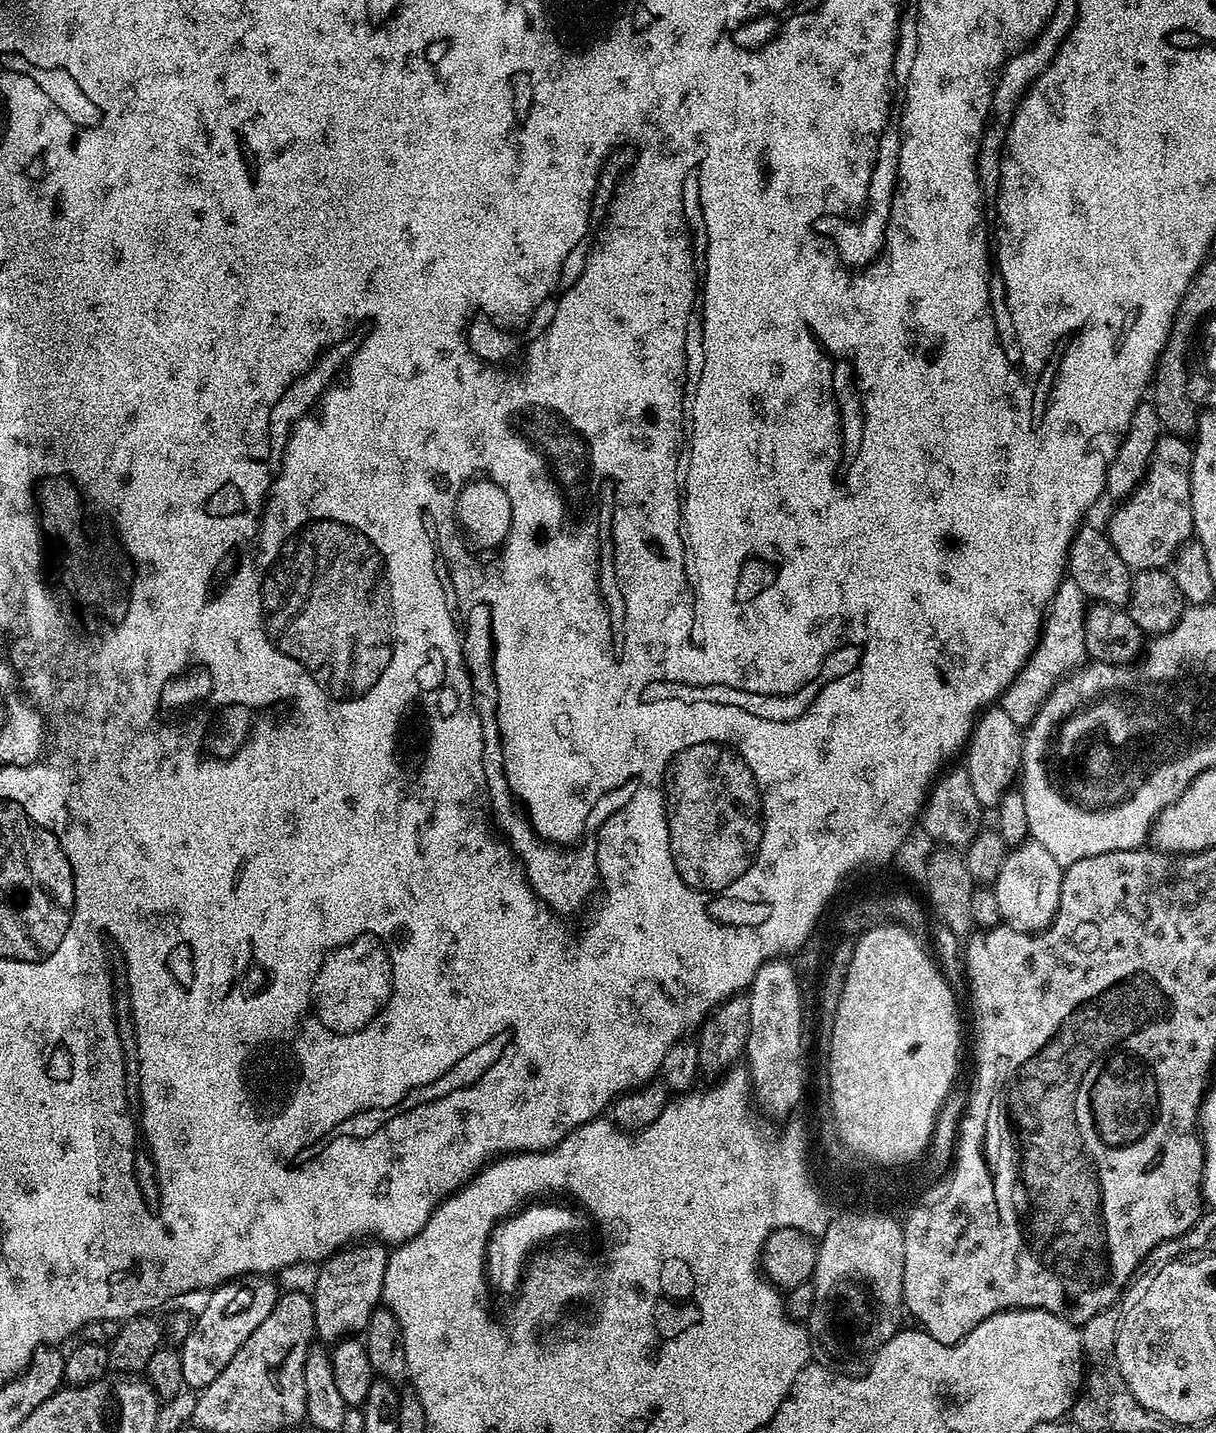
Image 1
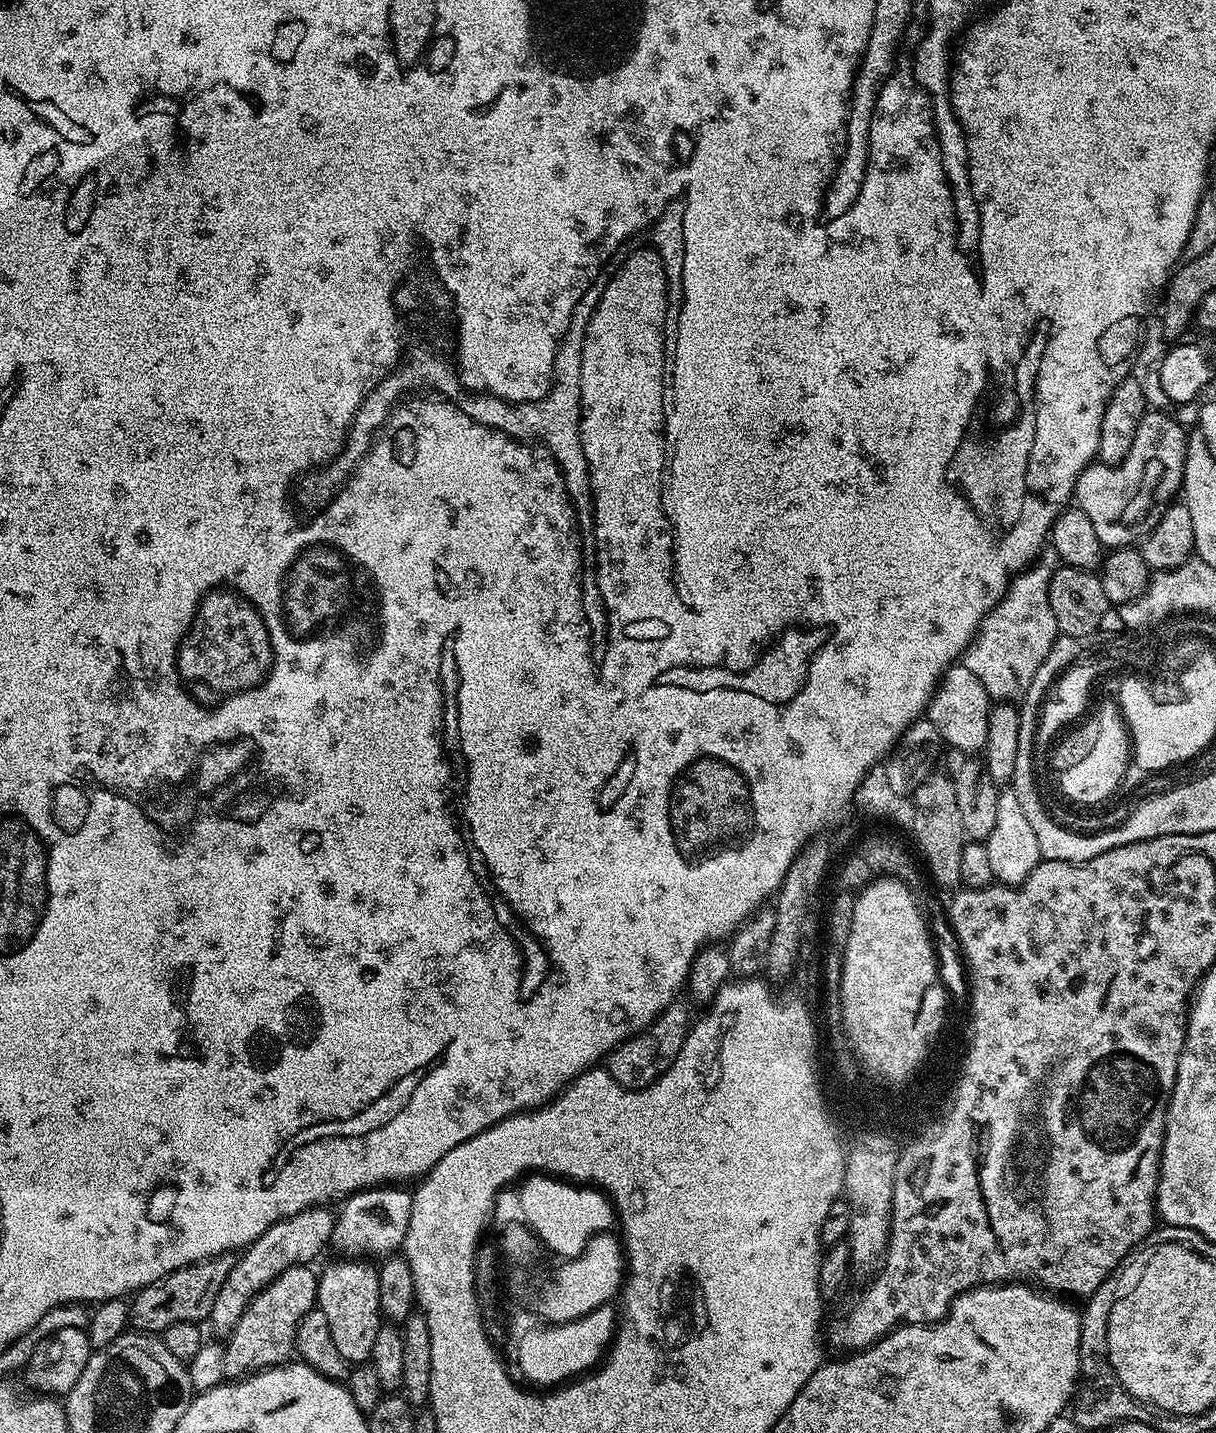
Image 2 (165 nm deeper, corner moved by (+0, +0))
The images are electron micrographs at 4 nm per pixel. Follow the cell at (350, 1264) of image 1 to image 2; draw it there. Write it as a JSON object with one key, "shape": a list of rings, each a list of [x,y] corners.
{"shape":[[[377,1186],[364,1188],[360,1192],[353,1192],[343,1201],[342,1207],[344,1209],[336,1216],[331,1247],[337,1248],[340,1251],[337,1253],[344,1258],[383,1258],[403,1249],[406,1230],[410,1226],[410,1210],[412,1209],[412,1192],[404,1188],[407,1187]]]}

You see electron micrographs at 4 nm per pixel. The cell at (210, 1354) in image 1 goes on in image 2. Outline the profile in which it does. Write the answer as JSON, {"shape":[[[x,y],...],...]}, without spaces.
{"shape":[[[328,1206],[307,1208],[285,1220],[274,1222],[266,1234],[262,1234],[253,1244],[243,1249],[241,1260],[237,1259],[232,1265],[222,1290],[218,1290],[218,1298],[214,1300],[210,1324],[213,1324],[223,1334],[231,1333],[232,1327],[242,1318],[248,1303],[257,1296],[282,1270],[290,1270],[290,1266],[299,1264],[311,1265],[312,1260],[320,1256],[320,1251],[332,1243],[332,1231],[336,1225],[336,1216]]]}

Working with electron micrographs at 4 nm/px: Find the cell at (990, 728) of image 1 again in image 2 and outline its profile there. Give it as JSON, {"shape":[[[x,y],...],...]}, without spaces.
{"shape":[[[957,662],[940,677],[940,683],[928,704],[926,719],[938,730],[949,749],[957,748],[964,754],[980,754],[984,751],[986,728],[990,718],[993,699],[986,694],[986,686],[978,682],[972,671],[966,670],[963,662]]]}

